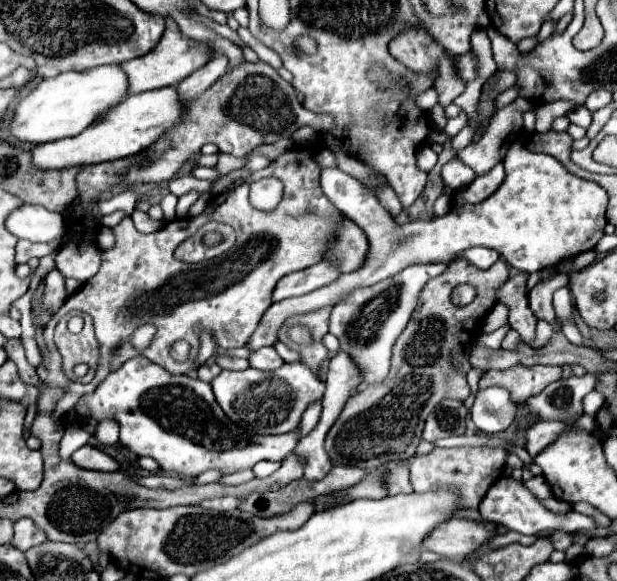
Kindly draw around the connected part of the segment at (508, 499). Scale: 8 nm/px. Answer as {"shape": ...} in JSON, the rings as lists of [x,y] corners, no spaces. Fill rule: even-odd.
{"shape":[[[501,476],[491,490],[485,494],[483,502],[479,504],[479,512],[485,520],[489,522],[497,522],[501,526],[505,526],[507,530],[515,530],[521,534],[537,534],[541,530],[565,530],[565,532],[591,532],[597,528],[595,520],[591,516],[583,516],[579,512],[567,512],[567,514],[555,514],[551,510],[547,510],[539,498],[535,498],[525,486],[523,482],[515,480],[515,478],[507,478]]]}

